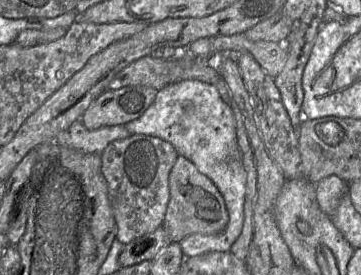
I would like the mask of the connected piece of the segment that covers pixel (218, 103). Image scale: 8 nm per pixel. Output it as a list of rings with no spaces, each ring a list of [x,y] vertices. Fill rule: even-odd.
[[[199,80],[168,84],[158,90],[153,104],[138,119],[125,125],[95,130],[87,129],[78,119],[62,131],[55,142],[85,153],[101,154],[111,142],[131,134],[156,136],[172,144],[180,156],[190,160],[200,173],[214,182],[225,200],[229,216],[225,230],[216,235],[192,234],[185,237],[179,242],[184,256],[190,258],[210,251],[229,252],[243,229],[247,174],[240,159],[233,111],[223,101],[215,85]]]

